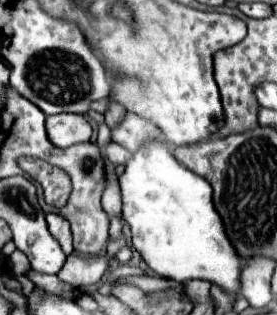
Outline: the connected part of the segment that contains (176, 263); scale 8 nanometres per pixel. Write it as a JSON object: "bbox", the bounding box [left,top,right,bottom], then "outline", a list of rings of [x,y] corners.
{"bbox":[119,142,241,294],"outline":[[[151,142],[133,154],[119,182],[123,194],[123,218],[131,226],[133,246],[155,274],[177,282],[199,278],[217,284],[225,294],[239,294],[241,258],[233,254],[233,246],[229,246],[229,238],[225,238],[225,228],[213,206],[211,186],[205,182],[205,178],[181,166],[163,142]]]}

